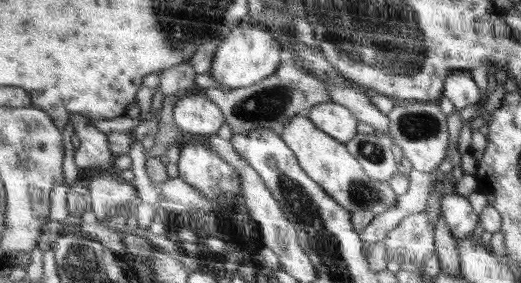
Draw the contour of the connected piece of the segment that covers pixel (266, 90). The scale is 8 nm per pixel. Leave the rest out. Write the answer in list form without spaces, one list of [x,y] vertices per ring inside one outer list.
[[[281,50],[280,66],[274,74],[263,81],[244,88],[232,89],[232,91],[222,91],[211,87],[202,90],[202,92],[219,106],[231,131],[238,135],[254,132],[258,128],[272,129],[280,135],[290,117],[307,113],[313,106],[331,100],[326,85],[323,85],[323,82],[314,75],[306,72],[304,68],[297,66],[288,50]]]

